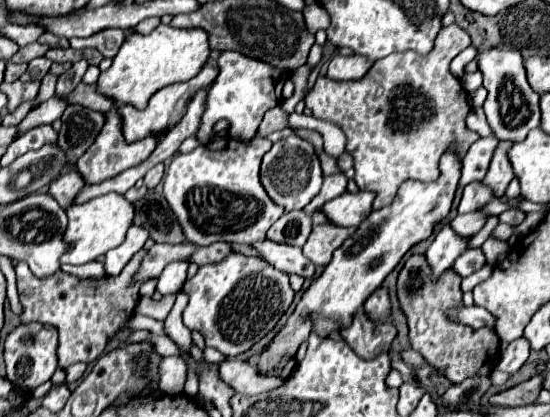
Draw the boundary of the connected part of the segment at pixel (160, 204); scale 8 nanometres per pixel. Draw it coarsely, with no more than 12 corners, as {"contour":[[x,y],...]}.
{"contour":[[148,191],[134,203],[156,243],[184,243],[186,237],[164,195]]}

